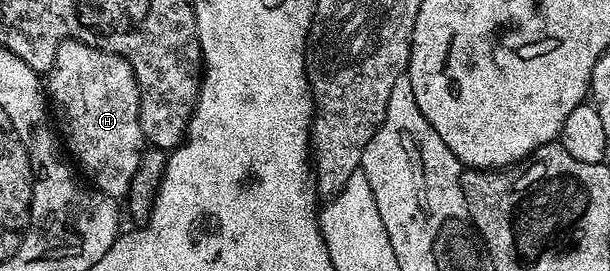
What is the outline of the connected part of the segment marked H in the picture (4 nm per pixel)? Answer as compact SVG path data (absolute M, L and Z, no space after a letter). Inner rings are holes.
M68 39L57 47L55 61L45 81L45 89L54 112L56 109L63 120L61 141L66 152L74 158L77 165L79 160L78 168L83 168L91 176L90 184L99 192L107 193L116 199L126 198L145 148L139 118L139 84L131 64L123 57L118 57L116 53L106 53L80 41Z

